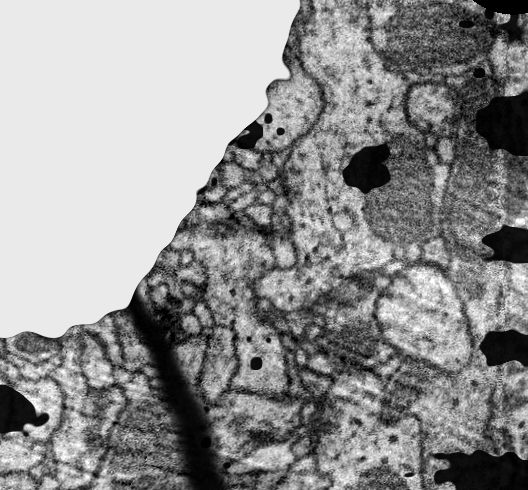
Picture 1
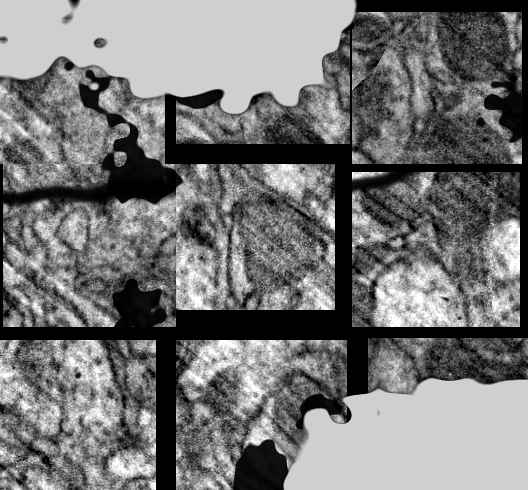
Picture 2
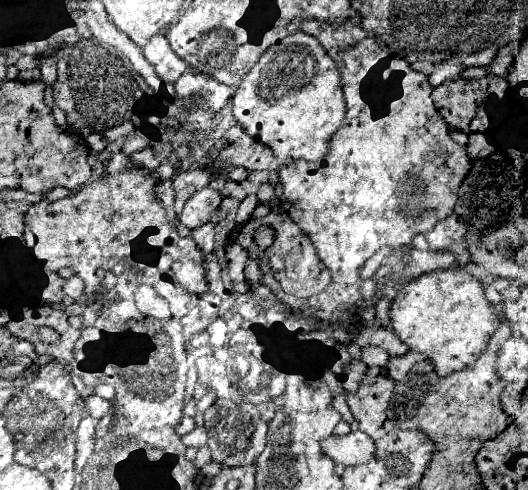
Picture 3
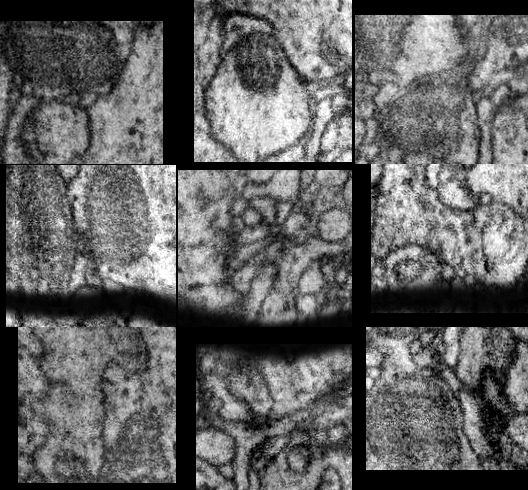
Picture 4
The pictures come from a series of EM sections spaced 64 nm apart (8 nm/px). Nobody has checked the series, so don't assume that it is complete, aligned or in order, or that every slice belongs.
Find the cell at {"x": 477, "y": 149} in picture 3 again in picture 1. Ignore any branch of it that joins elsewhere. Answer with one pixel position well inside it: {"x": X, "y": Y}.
{"x": 445, "y": 149}

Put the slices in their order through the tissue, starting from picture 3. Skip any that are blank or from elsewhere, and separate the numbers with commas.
3, 2, 4, 1

